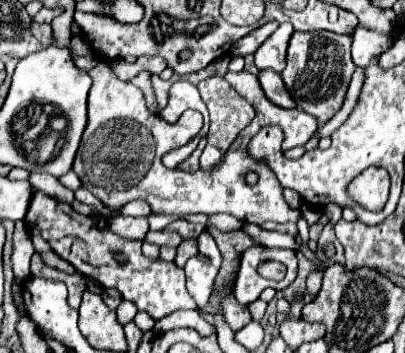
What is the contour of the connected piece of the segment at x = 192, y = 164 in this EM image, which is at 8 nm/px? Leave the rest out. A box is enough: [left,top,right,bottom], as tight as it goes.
[178,137,207,172]

